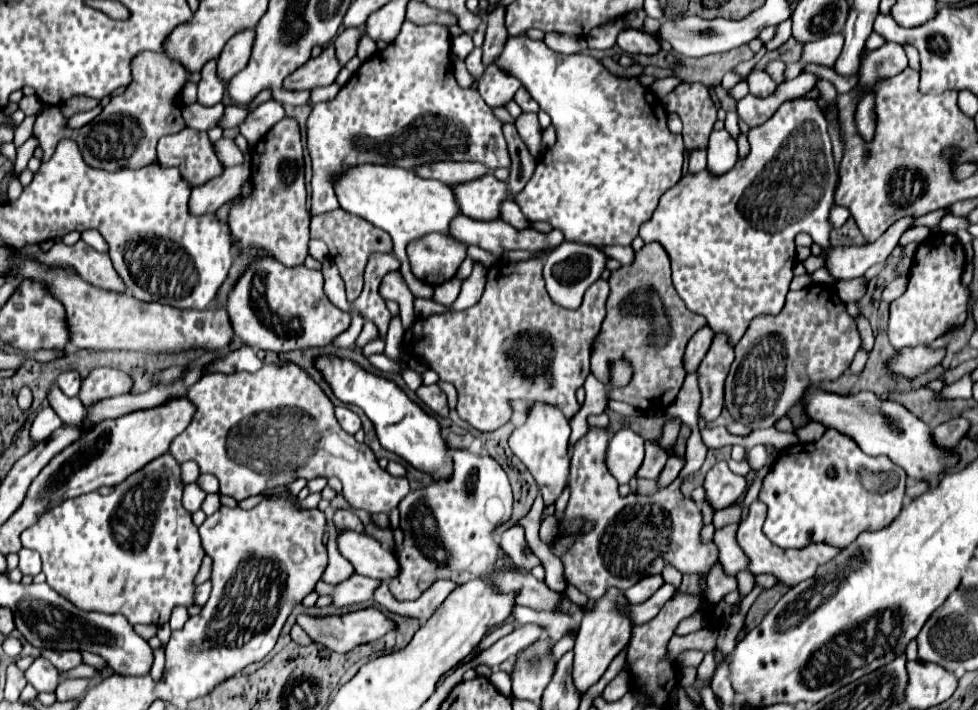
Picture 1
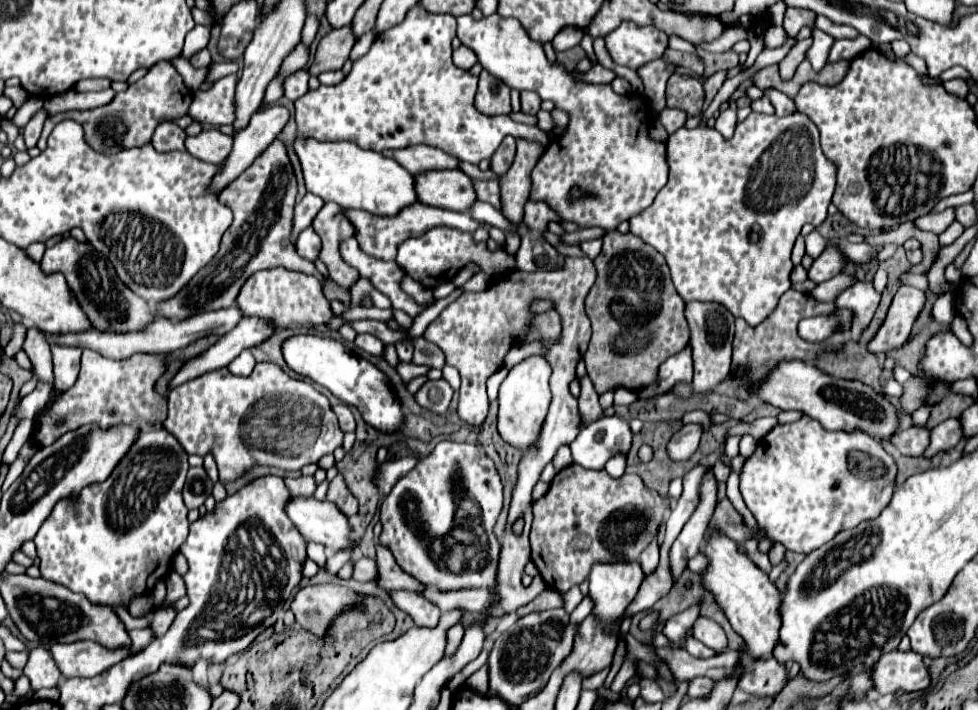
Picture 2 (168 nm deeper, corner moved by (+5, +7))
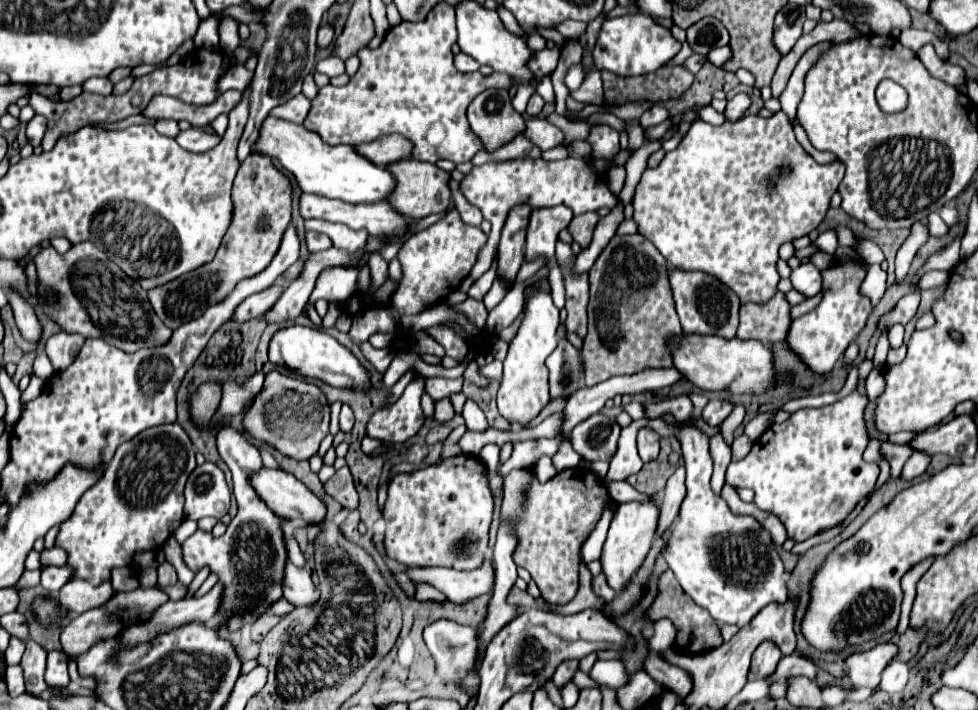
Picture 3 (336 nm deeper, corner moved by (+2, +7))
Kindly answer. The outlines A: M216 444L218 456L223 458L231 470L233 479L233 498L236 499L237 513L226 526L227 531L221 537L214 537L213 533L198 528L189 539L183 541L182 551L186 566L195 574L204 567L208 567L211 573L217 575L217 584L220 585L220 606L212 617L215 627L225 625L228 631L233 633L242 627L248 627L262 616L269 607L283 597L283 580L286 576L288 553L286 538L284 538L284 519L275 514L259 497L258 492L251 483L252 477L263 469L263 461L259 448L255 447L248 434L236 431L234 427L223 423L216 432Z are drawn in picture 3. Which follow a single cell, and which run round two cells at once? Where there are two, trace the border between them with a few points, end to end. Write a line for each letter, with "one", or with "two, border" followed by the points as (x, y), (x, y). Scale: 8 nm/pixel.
A: one

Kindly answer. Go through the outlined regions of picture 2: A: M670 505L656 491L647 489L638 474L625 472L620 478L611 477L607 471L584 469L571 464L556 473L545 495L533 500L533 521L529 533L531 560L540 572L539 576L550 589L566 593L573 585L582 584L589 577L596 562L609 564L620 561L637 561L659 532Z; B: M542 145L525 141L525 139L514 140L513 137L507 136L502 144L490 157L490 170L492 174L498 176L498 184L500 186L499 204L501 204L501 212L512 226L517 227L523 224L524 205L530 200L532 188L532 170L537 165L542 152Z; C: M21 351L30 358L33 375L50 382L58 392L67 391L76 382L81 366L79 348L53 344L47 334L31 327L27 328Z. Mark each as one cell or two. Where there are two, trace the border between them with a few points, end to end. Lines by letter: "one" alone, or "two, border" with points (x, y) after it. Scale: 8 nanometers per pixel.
A: one
B: two, border (517, 140), (516, 151), (511, 164), (498, 177)
C: two, border (52, 343), (49, 346), (52, 361), (52, 384)

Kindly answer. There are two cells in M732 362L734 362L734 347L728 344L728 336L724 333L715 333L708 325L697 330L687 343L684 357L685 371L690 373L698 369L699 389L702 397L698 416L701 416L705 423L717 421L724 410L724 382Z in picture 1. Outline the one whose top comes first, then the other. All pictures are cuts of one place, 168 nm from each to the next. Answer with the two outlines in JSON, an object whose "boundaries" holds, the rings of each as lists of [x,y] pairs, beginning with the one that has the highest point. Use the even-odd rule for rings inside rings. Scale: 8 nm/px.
{"boundaries":[[[[708,325],[703,326],[703,328],[700,328],[693,334],[686,346],[684,357],[685,371],[690,373],[698,369],[699,364],[701,364],[701,361],[703,361],[703,358],[709,351],[715,335],[715,331]]],[[[716,333],[705,358],[698,367],[701,403],[698,416],[705,423],[718,420],[724,410],[724,382],[734,362],[734,347],[728,344],[728,336]]]]}

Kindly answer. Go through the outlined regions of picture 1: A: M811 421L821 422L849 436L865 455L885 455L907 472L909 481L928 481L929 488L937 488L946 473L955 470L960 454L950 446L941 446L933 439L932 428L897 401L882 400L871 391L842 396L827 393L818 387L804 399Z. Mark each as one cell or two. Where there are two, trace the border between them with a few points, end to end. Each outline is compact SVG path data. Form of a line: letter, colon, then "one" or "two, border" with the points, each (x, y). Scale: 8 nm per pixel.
A: one

